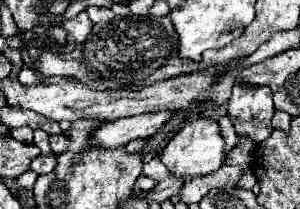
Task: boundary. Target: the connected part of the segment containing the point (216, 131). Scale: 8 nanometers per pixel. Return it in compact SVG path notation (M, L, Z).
M196 118L190 120L186 126L182 126L168 144L164 146L160 154L162 162L180 176L204 176L216 172L224 164L224 138L220 134L220 126L214 118Z

